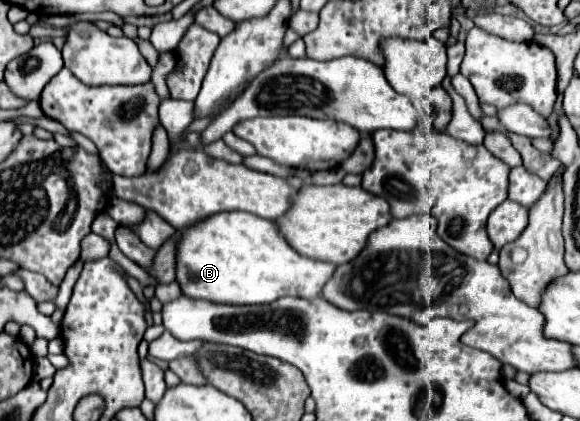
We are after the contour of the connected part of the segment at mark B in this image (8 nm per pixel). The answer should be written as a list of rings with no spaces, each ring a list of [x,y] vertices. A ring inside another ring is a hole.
[[[213,214],[213,218],[203,218],[189,230],[179,230],[177,240],[177,278],[175,282],[181,286],[183,296],[193,300],[207,300],[215,304],[269,304],[283,296],[299,296],[299,298],[315,298],[321,294],[321,286],[333,274],[335,264],[319,262],[297,254],[279,234],[277,226],[265,218],[257,218],[255,214]]]

